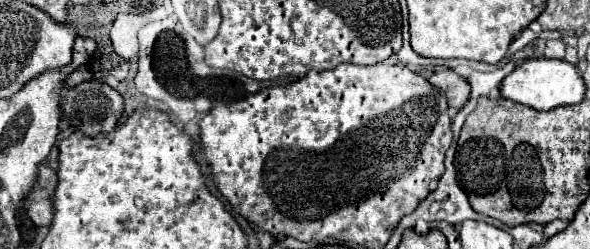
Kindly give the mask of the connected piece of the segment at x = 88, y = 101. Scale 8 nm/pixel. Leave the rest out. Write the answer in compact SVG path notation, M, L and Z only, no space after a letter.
M90 79L90 81L82 81L80 85L76 85L64 93L64 101L60 105L60 111L62 111L62 117L66 117L68 125L74 131L96 137L100 133L114 131L114 127L116 127L116 123L124 111L124 99L116 89L112 89L104 83L98 85L98 81Z

